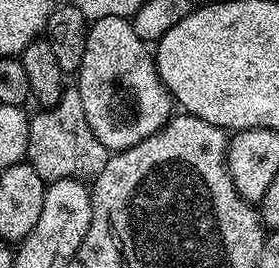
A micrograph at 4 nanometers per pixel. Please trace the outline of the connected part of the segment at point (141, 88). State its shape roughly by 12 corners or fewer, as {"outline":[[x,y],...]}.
{"outline":[[126,18],[87,27],[77,89],[93,136],[128,150],[172,117]]}

